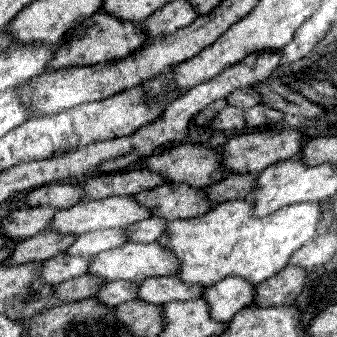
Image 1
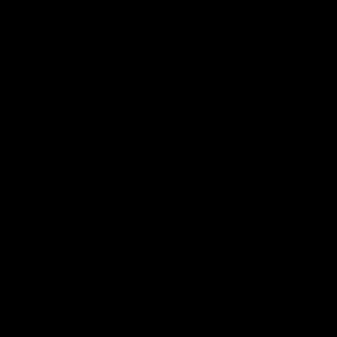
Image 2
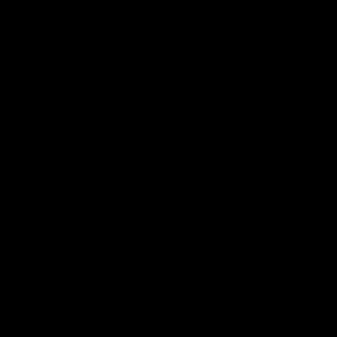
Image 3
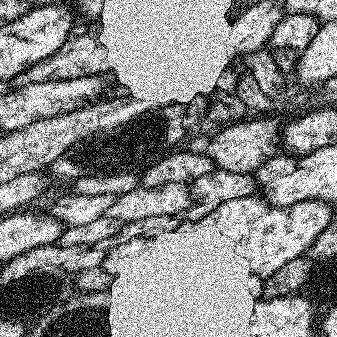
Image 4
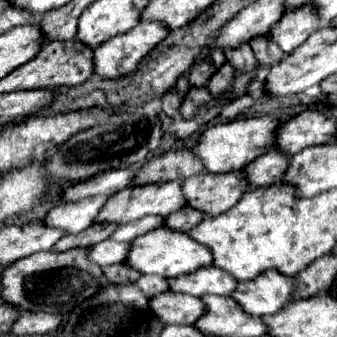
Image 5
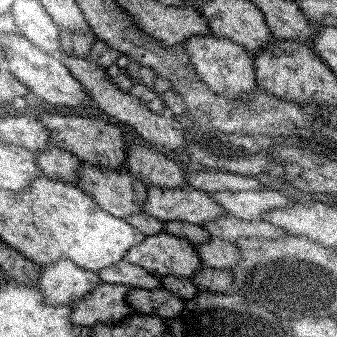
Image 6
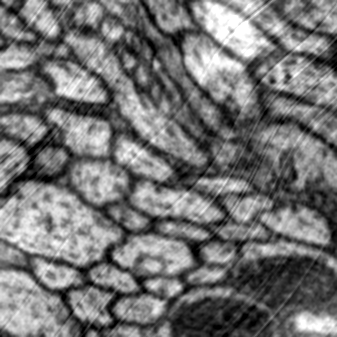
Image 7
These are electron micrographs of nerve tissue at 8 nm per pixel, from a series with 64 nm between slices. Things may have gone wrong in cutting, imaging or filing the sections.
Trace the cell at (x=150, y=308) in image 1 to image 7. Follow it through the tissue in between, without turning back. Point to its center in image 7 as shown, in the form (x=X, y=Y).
(x=143, y=309)

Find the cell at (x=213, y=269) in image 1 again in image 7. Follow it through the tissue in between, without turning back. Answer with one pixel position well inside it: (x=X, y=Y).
(x=39, y=221)

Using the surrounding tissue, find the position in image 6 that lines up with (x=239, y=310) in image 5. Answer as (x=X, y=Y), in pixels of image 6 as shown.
(x=104, y=298)

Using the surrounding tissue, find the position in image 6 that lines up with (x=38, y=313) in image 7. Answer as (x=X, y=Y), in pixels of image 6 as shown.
(x=26, y=331)

